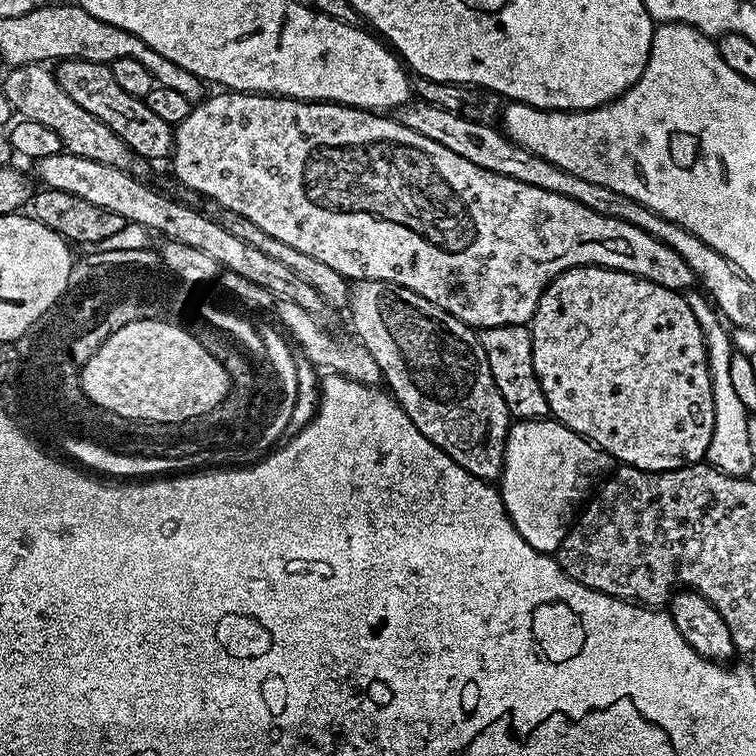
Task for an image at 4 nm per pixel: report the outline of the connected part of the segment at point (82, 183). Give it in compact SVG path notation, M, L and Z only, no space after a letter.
M63 150L50 158L35 161L34 168L36 168L37 176L35 179L37 181L40 179L39 183L45 188L66 190L66 194L78 194L78 198L86 198L86 202L94 202L94 206L102 206L102 210L114 210L114 214L122 214L122 218L129 224L140 224L148 229L149 233L155 235L157 232L164 240L182 242L182 246L194 246L194 250L202 250L202 254L214 258L214 262L224 272L242 274L242 278L246 278L246 282L255 282L258 286L262 286L262 290L270 290L270 294L278 294L278 298L286 298L290 302L295 302L312 316L319 317L320 311L325 311L326 305L324 299L318 294L318 290L314 290L314 286L310 286L310 282L298 278L298 274L294 274L294 270L290 270L290 266L286 266L284 262L278 262L278 258L270 258L270 254L258 250L258 246L254 246L242 238L237 238L235 234L230 234L230 230L226 230L226 226L217 222L215 215L208 213L207 216L206 213L199 212L198 209L191 208L190 205L183 204L182 201L175 200L174 197L167 196L166 193L144 184L148 182L143 179L126 174L114 166L102 166L102 162L90 162L90 158L78 158Z

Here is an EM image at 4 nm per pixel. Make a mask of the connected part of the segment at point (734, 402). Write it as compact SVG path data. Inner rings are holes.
M685 291L683 298L690 306L690 310L694 310L694 318L698 318L698 326L702 326L706 350L708 351L708 365L712 375L712 393L714 394L714 440L710 452L712 456L720 456L724 460L736 460L738 444L750 444L750 438L738 438L738 428L746 428L750 413L746 406L742 406L730 378L729 360L732 352L726 344L726 336L723 332L726 326L703 291Z

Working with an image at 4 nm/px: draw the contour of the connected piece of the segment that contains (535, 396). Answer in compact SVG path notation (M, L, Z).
M522 324L494 326L479 329L478 335L482 342L482 350L486 350L486 362L490 362L490 374L494 374L498 394L502 394L502 402L506 402L508 407L509 417L516 420L545 419L549 415L548 403L546 394L542 394L538 374L534 370L531 327Z

